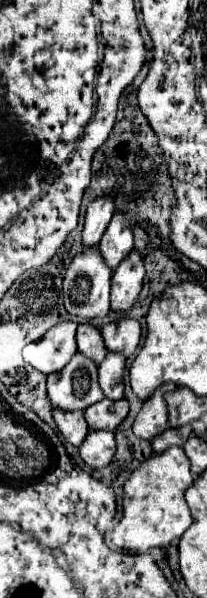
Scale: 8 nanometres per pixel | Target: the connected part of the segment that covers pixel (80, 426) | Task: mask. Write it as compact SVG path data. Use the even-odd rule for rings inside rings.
M52 408L52 416L54 416L54 422L58 424L58 430L64 434L64 438L74 444L74 446L80 446L84 436L88 434L88 424L84 420L84 414L82 410L70 410L70 412L64 412L64 410L56 410Z

